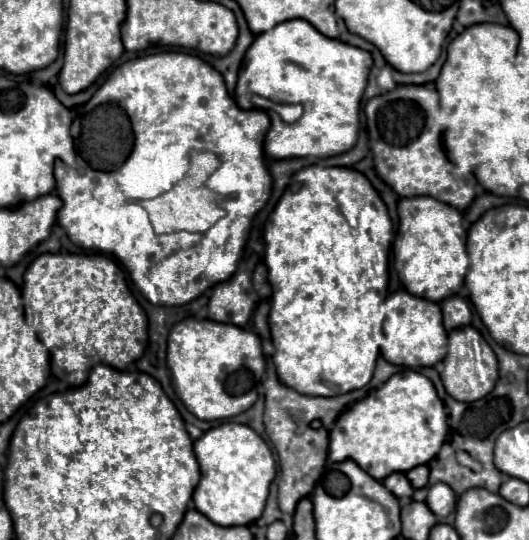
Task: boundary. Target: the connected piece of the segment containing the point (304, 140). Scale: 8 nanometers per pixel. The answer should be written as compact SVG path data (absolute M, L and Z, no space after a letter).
M286 20L254 38L242 60L234 94L236 104L248 110L252 108L252 96L258 94L272 102L304 106L302 118L292 124L282 122L274 112L270 114L272 124L264 142L266 158L330 158L348 152L356 144L360 100L372 66L368 54L362 48L320 34L306 20Z

